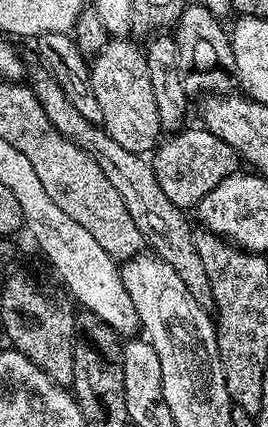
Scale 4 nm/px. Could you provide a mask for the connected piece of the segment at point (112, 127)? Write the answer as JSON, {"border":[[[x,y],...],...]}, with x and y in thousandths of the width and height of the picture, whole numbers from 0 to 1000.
{"border":[[[478,87],[407,89],[403,103],[340,141],[336,192],[351,208],[351,227],[366,227],[366,255],[381,255],[381,295],[392,311],[425,321],[440,340],[474,354],[507,354],[507,288],[593,290],[590,246],[575,246],[575,208],[560,199],[560,162],[545,162],[545,133],[534,117],[493,103]]]}

